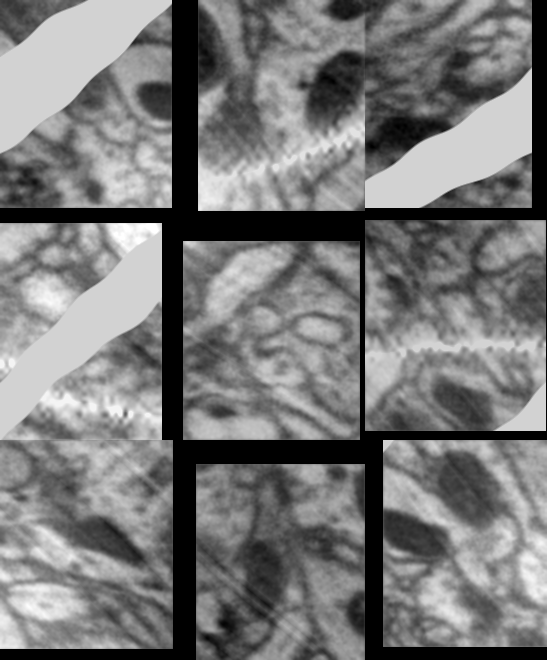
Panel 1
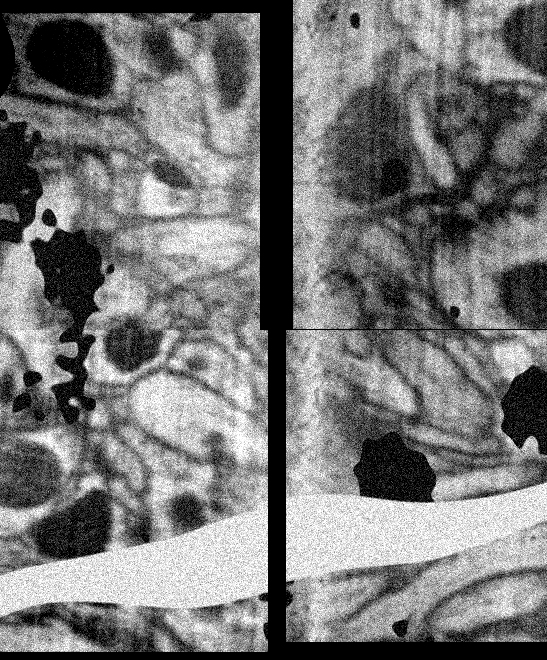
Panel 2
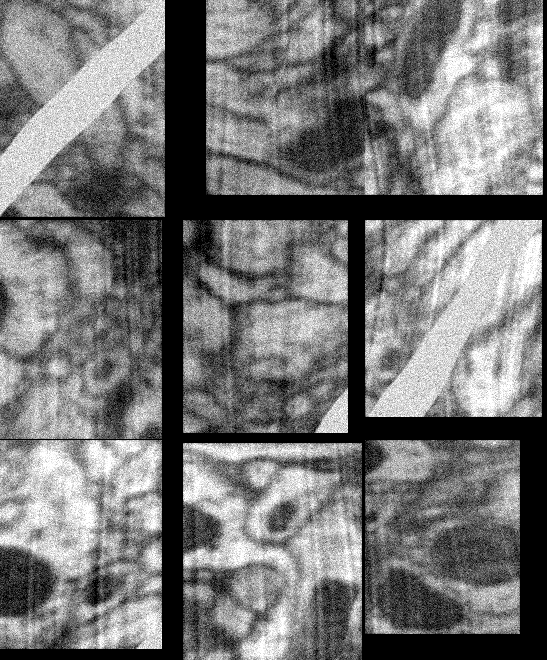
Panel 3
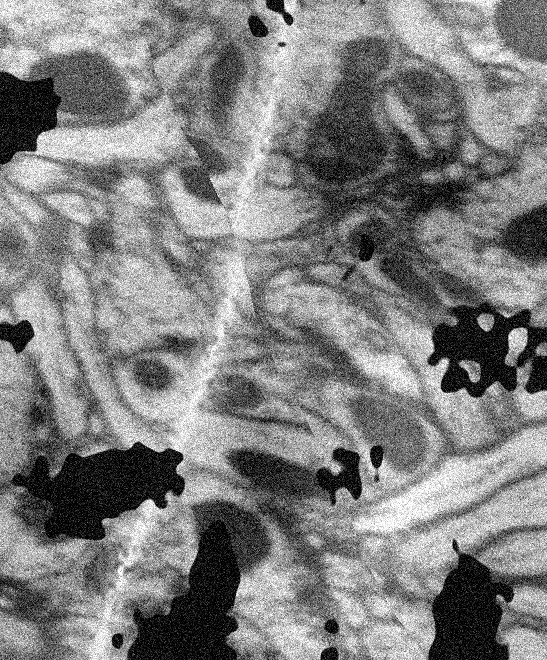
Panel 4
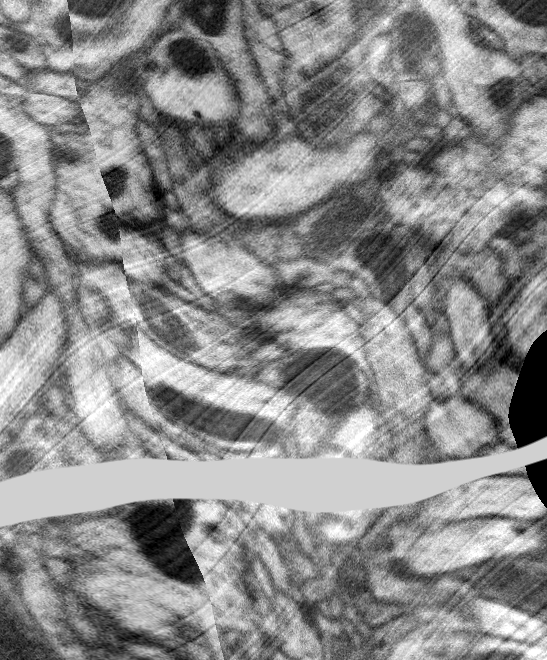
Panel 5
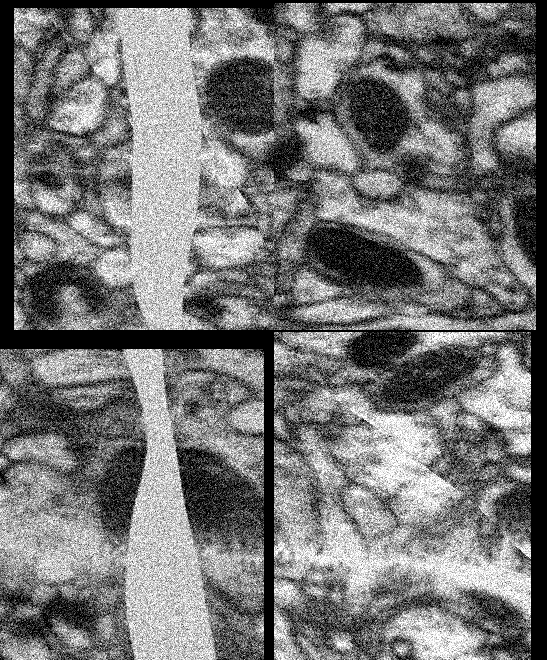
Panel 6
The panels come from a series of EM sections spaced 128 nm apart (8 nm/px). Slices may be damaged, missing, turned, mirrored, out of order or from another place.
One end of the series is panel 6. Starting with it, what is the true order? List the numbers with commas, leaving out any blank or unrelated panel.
6, 1, 5, 4, 2, 3

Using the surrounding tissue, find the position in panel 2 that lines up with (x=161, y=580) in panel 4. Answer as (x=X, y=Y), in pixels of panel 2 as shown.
(x=119, y=613)

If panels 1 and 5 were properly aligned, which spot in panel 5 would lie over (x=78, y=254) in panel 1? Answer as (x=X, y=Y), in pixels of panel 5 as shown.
(x=435, y=158)

